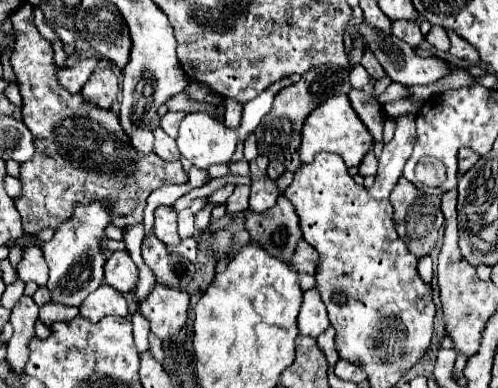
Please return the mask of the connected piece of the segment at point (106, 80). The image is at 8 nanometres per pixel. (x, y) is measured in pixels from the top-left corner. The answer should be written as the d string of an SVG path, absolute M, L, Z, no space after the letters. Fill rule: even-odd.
M97 67L91 73L89 81L83 85L81 97L89 105L95 105L101 109L111 109L111 105L117 99L117 91L119 91L119 81L117 81L117 75L113 73L113 69Z

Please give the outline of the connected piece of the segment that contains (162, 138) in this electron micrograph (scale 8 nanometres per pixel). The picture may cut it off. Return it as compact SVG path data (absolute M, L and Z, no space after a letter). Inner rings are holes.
M161 127L153 129L155 133L155 153L165 159L165 161L179 161L179 149L177 149L177 143L175 139L171 139Z

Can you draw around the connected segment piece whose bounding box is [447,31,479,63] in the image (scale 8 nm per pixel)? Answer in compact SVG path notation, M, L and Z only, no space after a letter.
M447 31L447 35L451 39L451 49L449 49L451 55L455 55L459 59L465 59L469 63L479 63L479 53L477 53L477 49L473 45L469 45L465 39L461 39L453 31Z

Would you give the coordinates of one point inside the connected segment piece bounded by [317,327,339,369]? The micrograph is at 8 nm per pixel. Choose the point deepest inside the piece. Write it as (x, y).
(326, 340)

